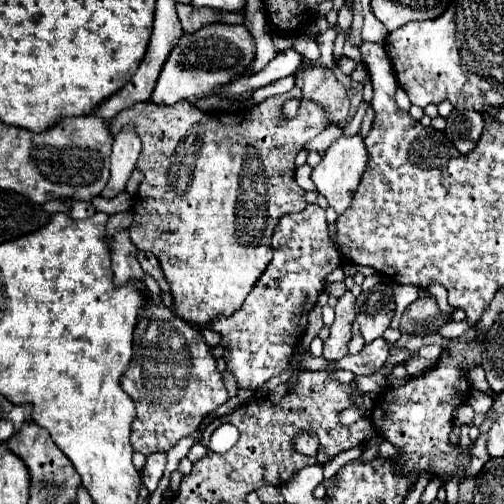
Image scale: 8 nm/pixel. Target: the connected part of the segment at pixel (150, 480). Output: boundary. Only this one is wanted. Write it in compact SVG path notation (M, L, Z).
M152 453L152 455L148 455L148 459L146 459L142 483L144 483L144 487L146 487L150 493L158 487L158 481L160 481L160 477L164 475L166 457L168 457L166 453Z

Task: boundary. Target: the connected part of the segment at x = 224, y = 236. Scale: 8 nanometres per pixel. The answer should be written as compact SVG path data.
M300 87L240 113L208 113L194 107L190 101L178 101L172 107L158 107L156 103L146 101L124 109L108 125L112 137L124 127L134 127L142 141L136 169L144 173L144 181L140 183L132 207L134 219L130 225L130 239L138 249L158 257L170 283L176 315L196 327L208 325L216 315L232 315L240 309L252 285L272 259L270 237L278 219L306 207L304 191L294 181L294 157L310 139L320 135L330 121L328 113L310 99L302 99L298 115L286 119L282 115L282 105L286 99L294 97L302 99Z

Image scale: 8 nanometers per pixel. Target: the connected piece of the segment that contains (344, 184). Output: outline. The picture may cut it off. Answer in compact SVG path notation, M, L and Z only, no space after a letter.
M356 133L352 137L344 135L340 139L336 139L328 147L328 151L322 157L320 165L316 165L312 169L312 181L316 185L316 191L322 193L328 199L330 207L334 207L336 213L342 213L342 211L348 209L348 205L352 201L352 195L354 195L354 191L356 191L356 187L360 183L360 177L362 177L366 165L368 165L368 151L366 151L366 145L364 145L364 137L360 133Z

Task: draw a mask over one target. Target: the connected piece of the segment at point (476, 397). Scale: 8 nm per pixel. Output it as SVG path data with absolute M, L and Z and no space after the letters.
M470 391L468 401L475 412L486 414L492 407L492 397L480 393L480 391Z

